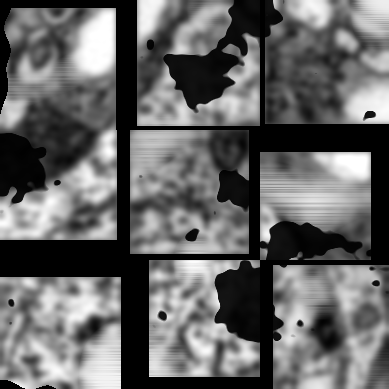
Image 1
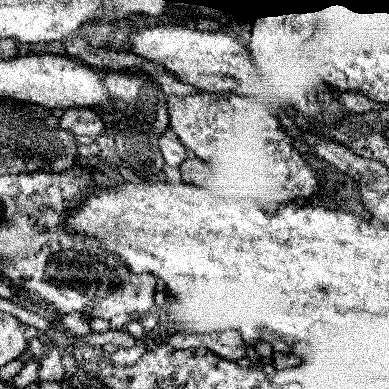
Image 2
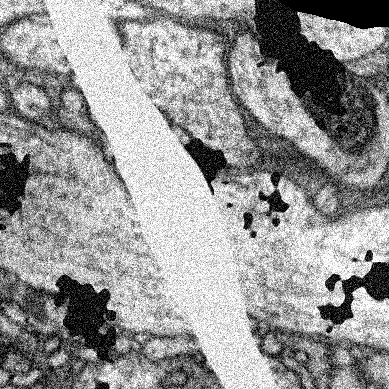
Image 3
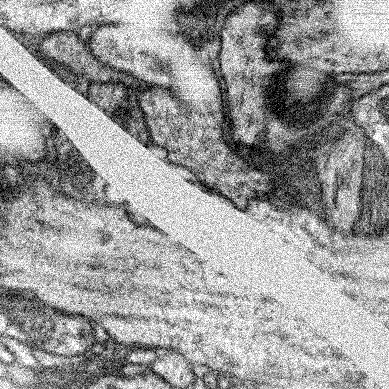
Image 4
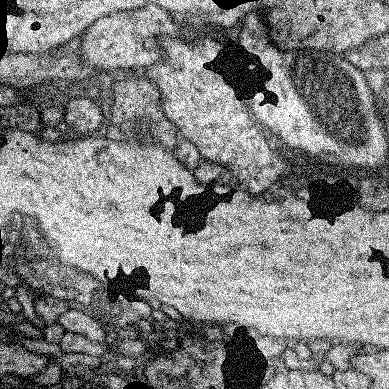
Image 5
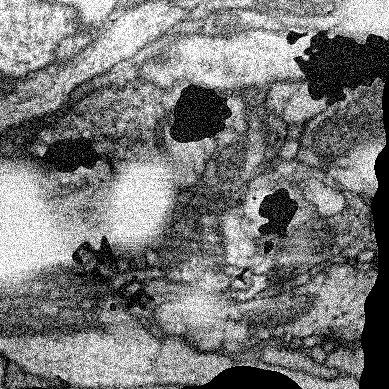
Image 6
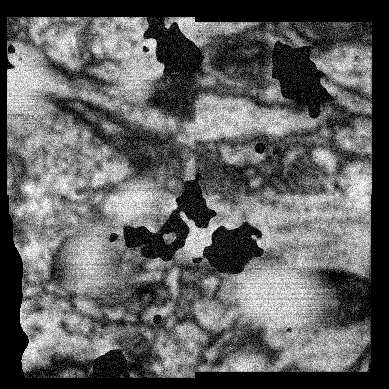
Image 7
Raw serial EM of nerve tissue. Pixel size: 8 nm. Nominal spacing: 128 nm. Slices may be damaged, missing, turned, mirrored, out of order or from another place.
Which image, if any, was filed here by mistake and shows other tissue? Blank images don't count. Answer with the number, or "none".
1

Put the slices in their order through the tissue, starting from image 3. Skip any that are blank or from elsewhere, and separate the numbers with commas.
3, 5, 4, 2, 7, 6

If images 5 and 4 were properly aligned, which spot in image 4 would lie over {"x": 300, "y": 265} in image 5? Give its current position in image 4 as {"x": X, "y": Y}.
{"x": 226, "y": 310}

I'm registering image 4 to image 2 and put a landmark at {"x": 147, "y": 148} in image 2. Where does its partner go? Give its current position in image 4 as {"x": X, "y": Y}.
{"x": 88, "y": 182}

